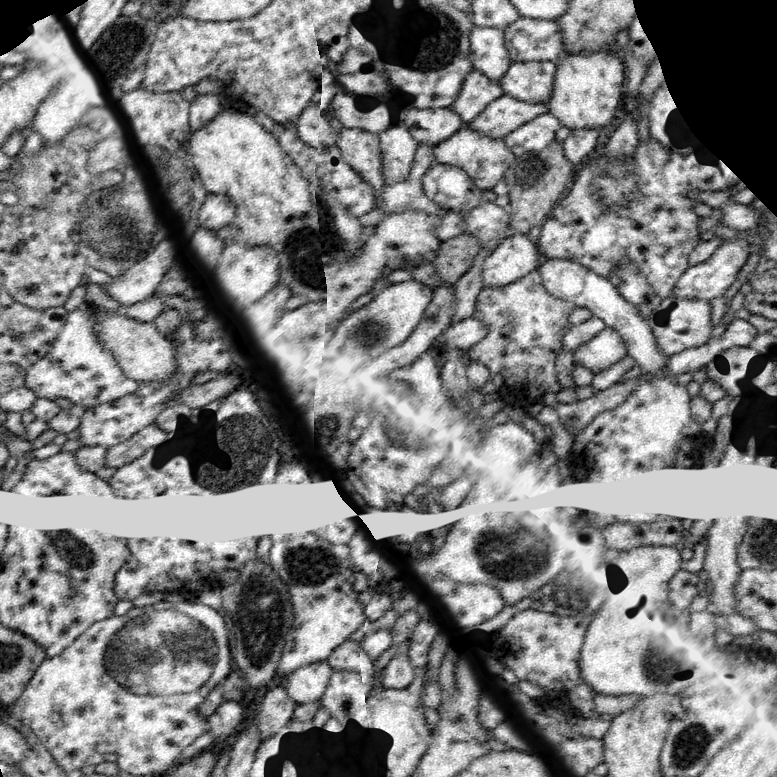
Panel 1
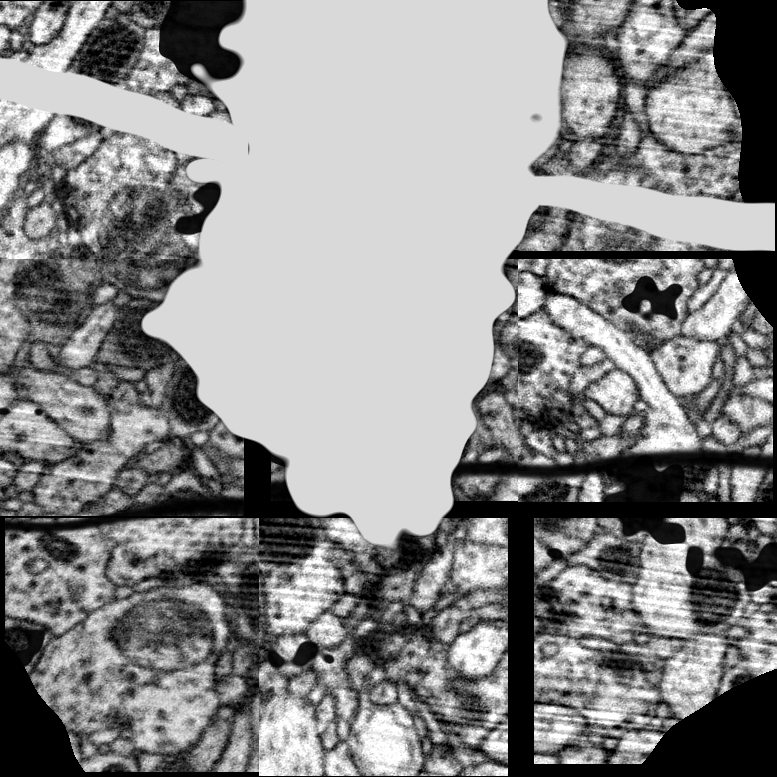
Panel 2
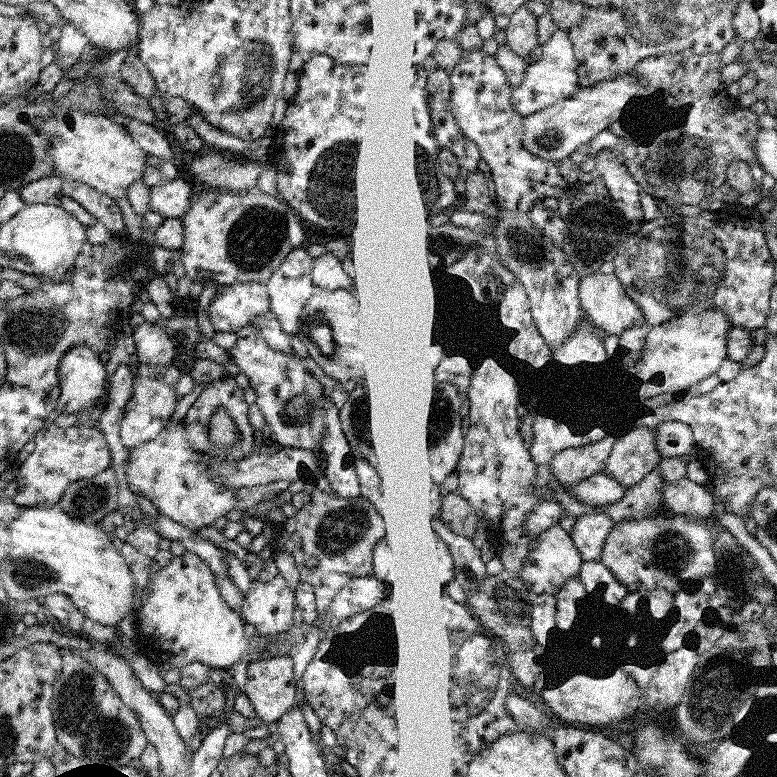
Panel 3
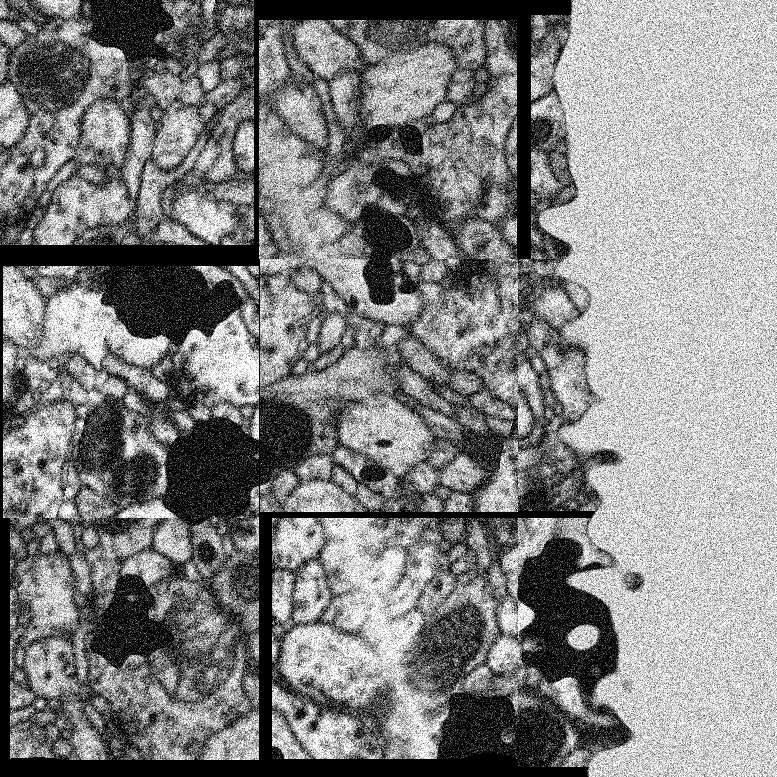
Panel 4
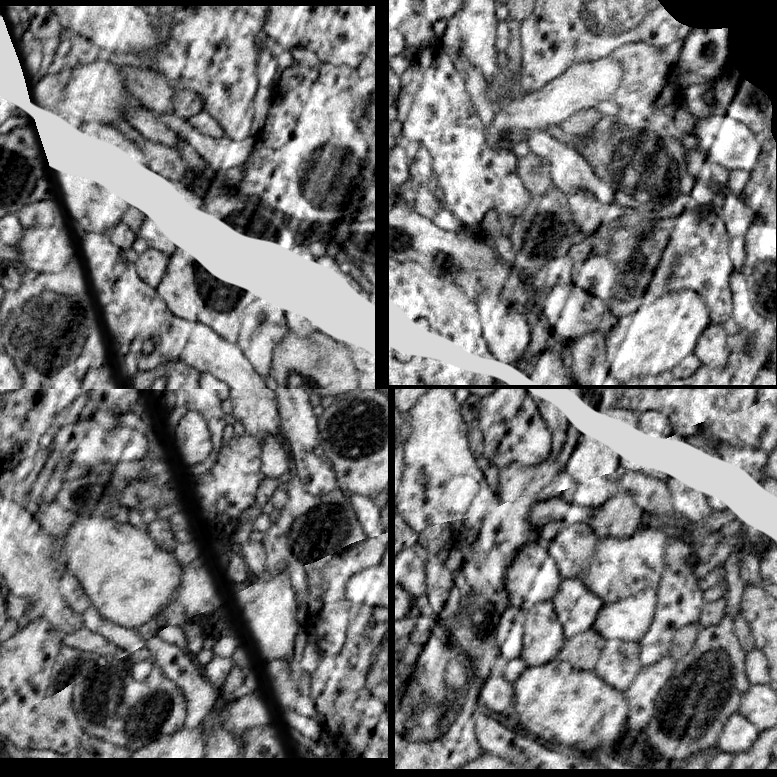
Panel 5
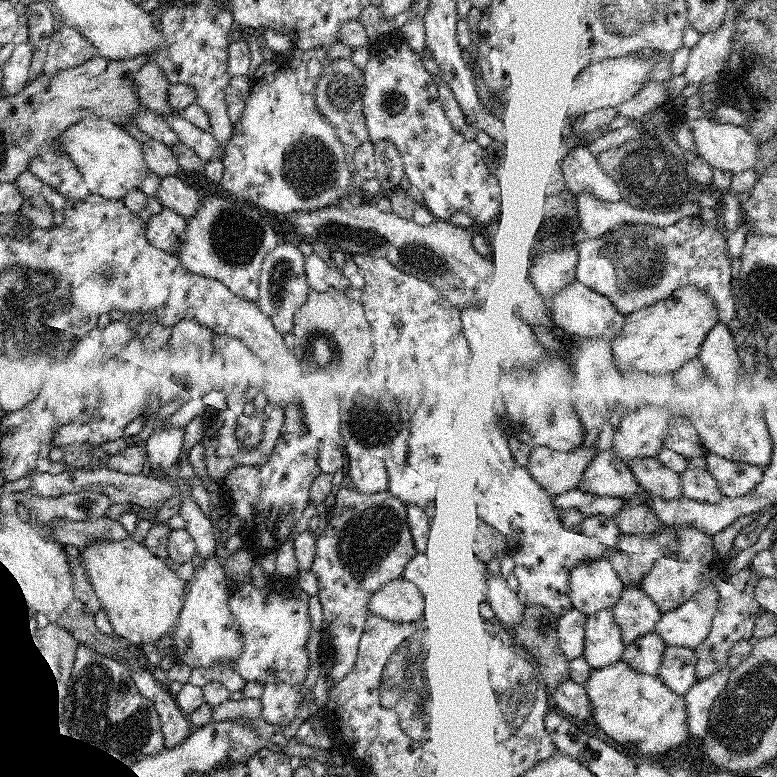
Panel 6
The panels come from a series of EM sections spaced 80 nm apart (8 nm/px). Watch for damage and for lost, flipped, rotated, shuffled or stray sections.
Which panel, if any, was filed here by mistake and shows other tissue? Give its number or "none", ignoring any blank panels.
none

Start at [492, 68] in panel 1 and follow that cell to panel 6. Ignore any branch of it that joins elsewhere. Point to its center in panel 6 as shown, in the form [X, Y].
[689, 628]

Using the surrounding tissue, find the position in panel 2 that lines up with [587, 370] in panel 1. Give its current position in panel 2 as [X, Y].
[600, 405]

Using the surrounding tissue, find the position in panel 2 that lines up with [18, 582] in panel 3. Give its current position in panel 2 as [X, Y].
[727, 602]

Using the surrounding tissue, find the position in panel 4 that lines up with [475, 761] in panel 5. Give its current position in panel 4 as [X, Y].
[247, 721]

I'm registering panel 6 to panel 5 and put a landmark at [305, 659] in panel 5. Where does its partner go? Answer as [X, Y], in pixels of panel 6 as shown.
[321, 675]

